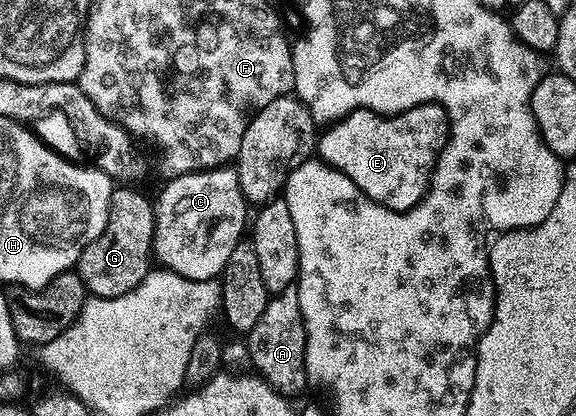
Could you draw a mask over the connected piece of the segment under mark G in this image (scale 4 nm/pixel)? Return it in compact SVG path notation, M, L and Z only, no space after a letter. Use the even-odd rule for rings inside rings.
M116 186L108 207L106 226L78 258L74 271L82 278L84 288L92 296L118 298L138 286L154 268L152 243L156 233L156 210L151 199L147 200L132 186Z

